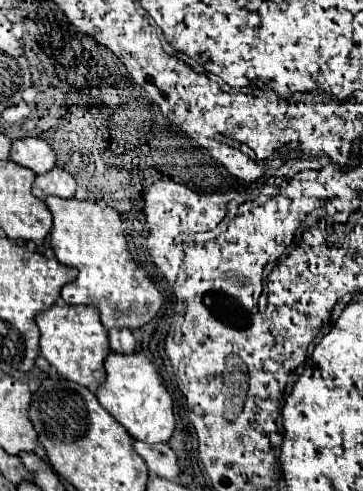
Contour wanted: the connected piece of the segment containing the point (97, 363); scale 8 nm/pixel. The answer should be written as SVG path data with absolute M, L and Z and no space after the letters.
M55 303L51 309L39 313L35 317L35 321L37 321L39 331L41 331L39 345L41 345L43 357L65 379L71 379L71 381L95 391L97 385L101 385L105 381L103 359L107 353L111 353L107 329L99 321L99 311L95 311L95 307L57 305Z

